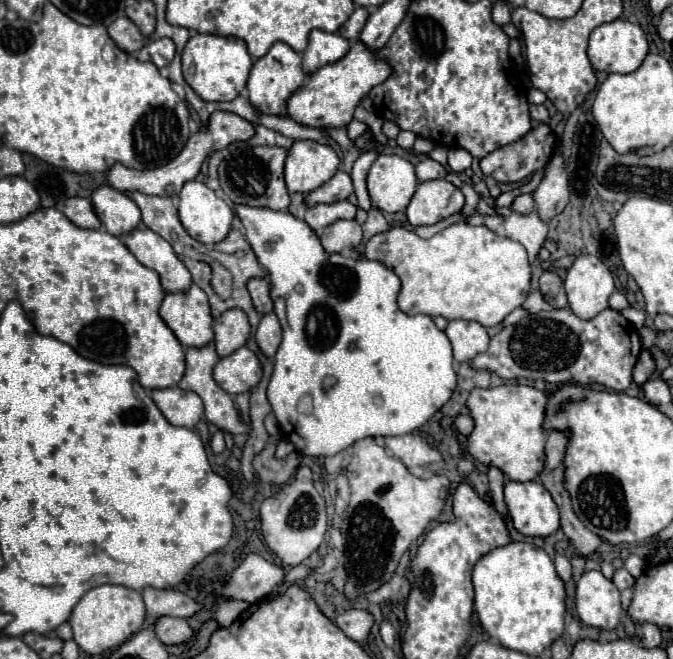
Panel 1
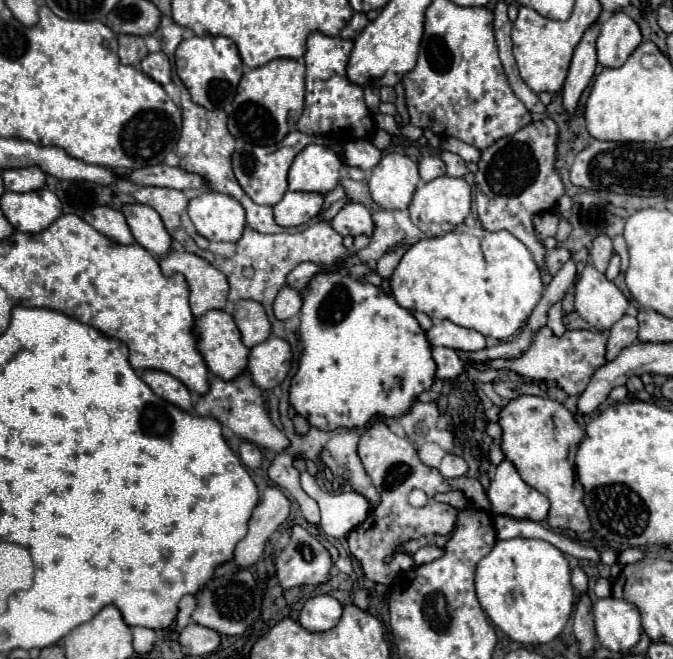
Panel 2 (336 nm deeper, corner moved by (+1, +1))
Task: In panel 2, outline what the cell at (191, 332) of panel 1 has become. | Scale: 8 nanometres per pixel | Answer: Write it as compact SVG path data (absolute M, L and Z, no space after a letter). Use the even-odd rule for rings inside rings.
M209 311L203 317L199 317L195 321L195 333L199 337L199 351L209 367L209 371L223 379L223 381L233 381L235 377L239 377L245 367L247 367L247 357L249 357L249 349L243 345L241 341L241 333L233 321L233 317L227 311Z

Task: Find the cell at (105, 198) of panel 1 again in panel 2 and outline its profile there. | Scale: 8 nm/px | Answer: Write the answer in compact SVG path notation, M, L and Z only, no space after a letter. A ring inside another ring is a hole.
M135 203L135 205L125 205L121 211L127 217L127 225L131 227L135 241L141 247L145 247L157 259L169 255L173 239L153 207Z

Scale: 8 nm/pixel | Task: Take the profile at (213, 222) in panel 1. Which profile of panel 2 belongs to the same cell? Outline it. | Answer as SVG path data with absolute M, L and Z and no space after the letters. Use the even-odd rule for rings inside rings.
M207 191L191 199L187 211L199 235L209 241L239 241L243 235L245 209L225 193Z

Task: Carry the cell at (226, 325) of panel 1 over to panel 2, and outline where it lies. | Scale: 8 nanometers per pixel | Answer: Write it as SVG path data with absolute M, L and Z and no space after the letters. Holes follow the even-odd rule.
M237 301L233 319L243 335L245 347L255 347L263 343L271 335L271 323L267 319L267 311L257 301Z

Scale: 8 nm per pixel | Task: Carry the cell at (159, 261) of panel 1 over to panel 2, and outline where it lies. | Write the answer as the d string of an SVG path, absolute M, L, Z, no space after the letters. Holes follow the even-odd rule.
M171 251L159 265L165 275L183 273L187 277L191 311L195 317L201 317L211 309L225 309L229 295L227 277L203 257L187 251Z

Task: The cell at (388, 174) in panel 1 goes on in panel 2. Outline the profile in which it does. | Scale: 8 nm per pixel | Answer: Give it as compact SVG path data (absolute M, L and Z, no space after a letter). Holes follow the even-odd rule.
M387 153L371 169L371 199L383 209L407 209L419 181L417 163L401 153Z

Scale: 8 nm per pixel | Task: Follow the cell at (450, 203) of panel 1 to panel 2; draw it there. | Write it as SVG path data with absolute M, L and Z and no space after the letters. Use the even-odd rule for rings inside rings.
M447 175L437 177L419 187L409 205L411 221L425 233L425 237L441 237L453 231L457 225L465 221L469 211L471 211L471 187L467 185L465 179L455 179Z

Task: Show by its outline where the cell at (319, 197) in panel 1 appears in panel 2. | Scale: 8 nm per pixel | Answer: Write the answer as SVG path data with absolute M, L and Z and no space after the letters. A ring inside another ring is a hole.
M287 191L283 199L273 205L275 223L281 227L299 227L321 213L323 195L319 193L293 193Z

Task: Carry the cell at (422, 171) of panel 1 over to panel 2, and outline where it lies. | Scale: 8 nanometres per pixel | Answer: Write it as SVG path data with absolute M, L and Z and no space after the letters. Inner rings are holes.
M427 155L419 161L419 175L423 181L433 181L435 177L445 175L445 163L437 155Z

